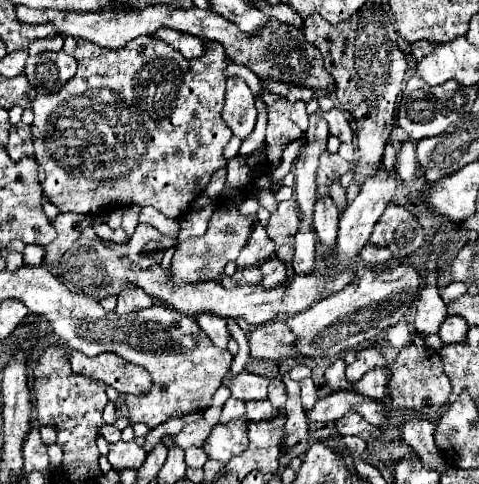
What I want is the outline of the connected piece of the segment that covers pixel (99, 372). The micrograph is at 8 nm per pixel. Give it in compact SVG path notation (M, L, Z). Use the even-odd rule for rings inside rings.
M71 352L69 362L75 374L103 380L121 394L147 394L151 388L151 376L145 368L131 364L111 352L99 354L95 358L89 358L81 352Z

